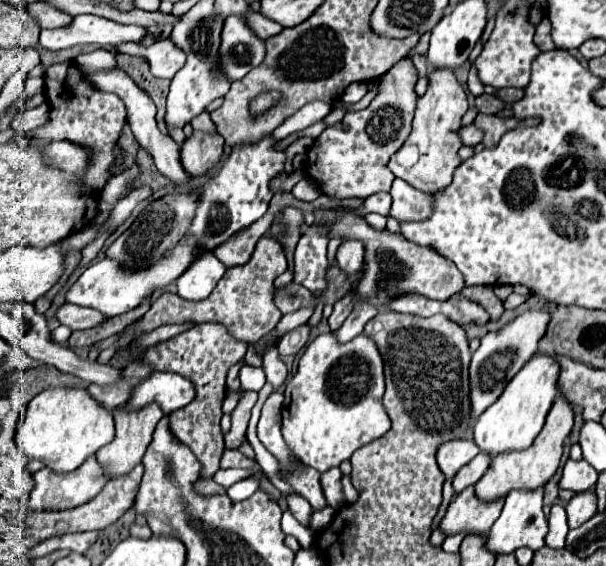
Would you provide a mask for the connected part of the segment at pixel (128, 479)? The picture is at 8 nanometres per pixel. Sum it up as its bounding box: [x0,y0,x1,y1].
[32,464,143,538]

